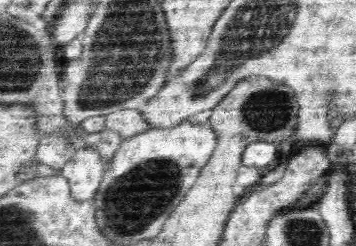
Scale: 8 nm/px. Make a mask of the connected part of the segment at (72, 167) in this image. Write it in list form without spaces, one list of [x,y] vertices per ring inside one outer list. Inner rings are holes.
[[[82,146],[60,173],[68,180],[72,199],[92,202],[103,180],[105,164],[95,149]]]

